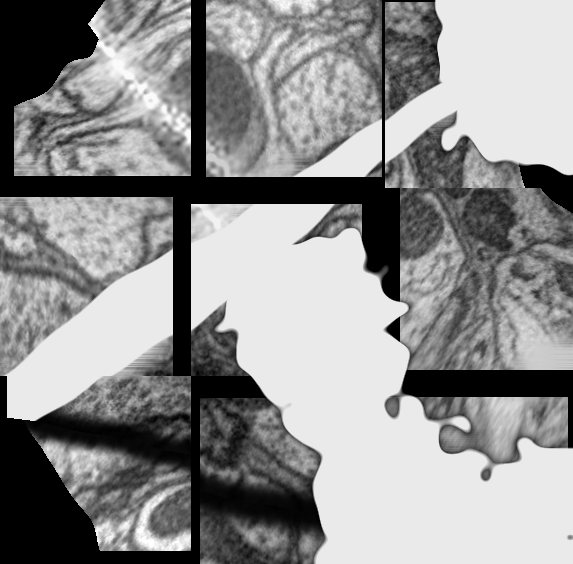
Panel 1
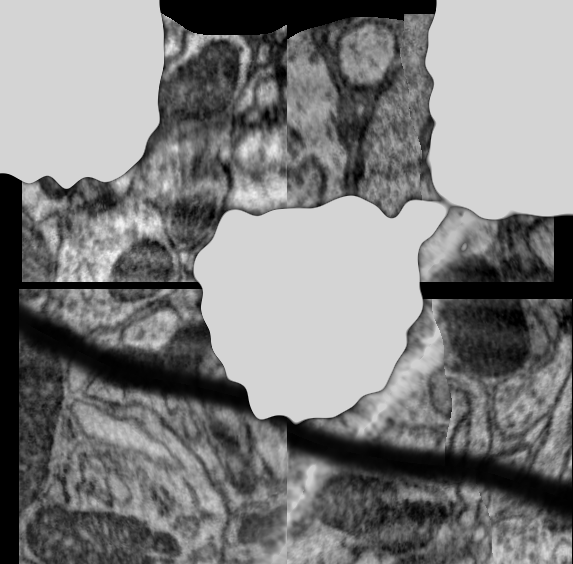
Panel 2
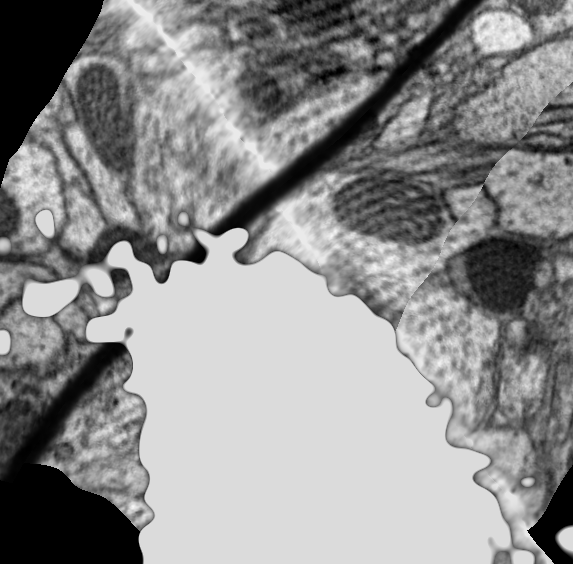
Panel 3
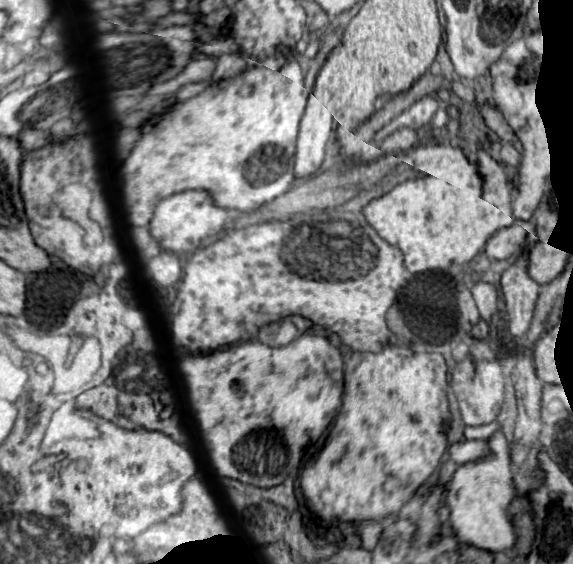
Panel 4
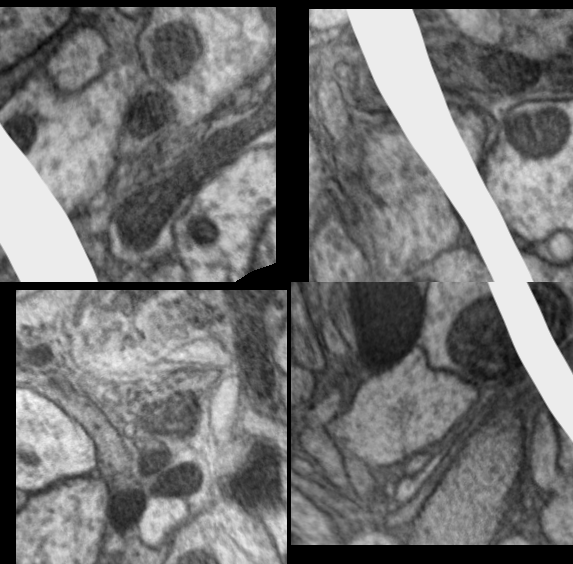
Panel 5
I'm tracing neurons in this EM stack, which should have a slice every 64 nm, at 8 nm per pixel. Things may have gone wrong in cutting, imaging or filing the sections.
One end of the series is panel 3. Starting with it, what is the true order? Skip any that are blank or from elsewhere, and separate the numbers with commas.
3, 4, 5, 2, 1

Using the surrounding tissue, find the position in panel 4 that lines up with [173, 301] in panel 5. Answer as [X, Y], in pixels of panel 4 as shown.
[80, 488]

